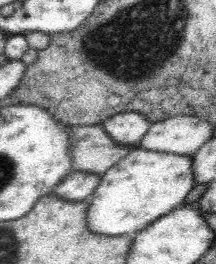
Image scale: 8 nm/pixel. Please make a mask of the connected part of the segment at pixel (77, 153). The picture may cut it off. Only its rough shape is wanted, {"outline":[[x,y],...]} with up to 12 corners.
{"outline":[[102,125],[69,127],[71,169],[102,175],[132,149]]}

